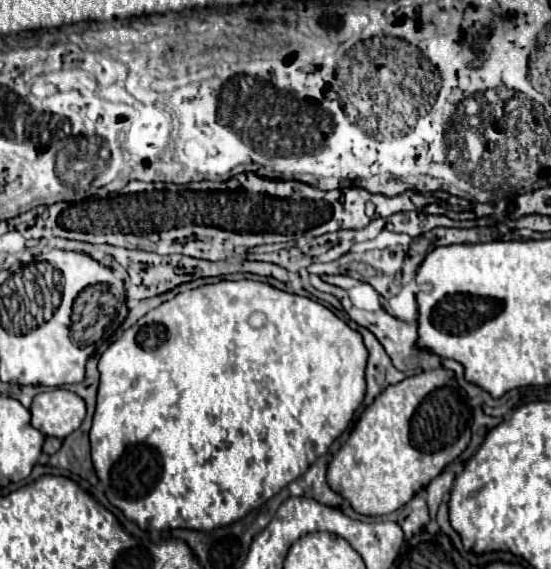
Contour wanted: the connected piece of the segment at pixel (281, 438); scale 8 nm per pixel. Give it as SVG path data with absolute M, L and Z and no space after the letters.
M220 280L216 284L206 284L176 294L172 300L142 316L132 328L124 330L124 334L114 344L110 344L98 360L100 386L94 422L90 428L90 446L92 464L98 480L104 486L106 498L142 530L188 528L210 532L218 526L228 526L236 522L238 518L246 516L250 508L266 502L292 480L300 478L320 456L328 452L330 444L348 428L356 408L364 400L366 358L368 352L358 330L352 330L344 320L340 320L320 302L278 290L270 284L256 280Z

